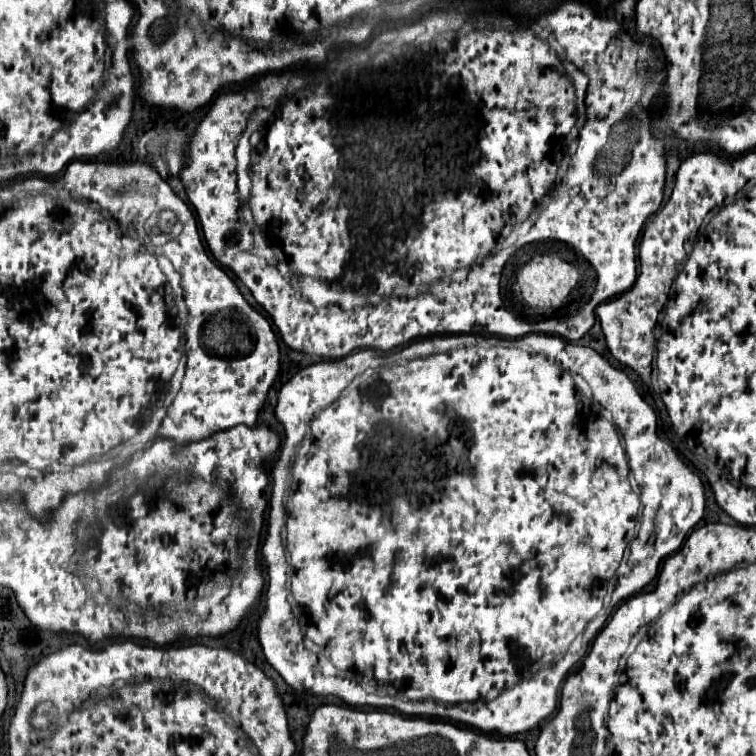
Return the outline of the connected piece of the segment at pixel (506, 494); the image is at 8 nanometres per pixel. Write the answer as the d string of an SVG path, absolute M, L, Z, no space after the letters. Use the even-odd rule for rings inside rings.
M467 333L467 334L462 334L462 335L444 335L444 336L443 336L443 337L432 337L432 339L424 339L424 341L418 341L418 343L412 343L412 345L407 345L407 346L405 346L405 347L403 347L403 348L401 348L401 349L399 349L399 350L397 350L397 351L394 351L394 352L391 352L391 353L390 353L390 354L389 354L389 355L384 355L384 354L381 354L381 355L383 355L383 356L385 356L385 357L386 357L386 360L385 360L385 361L384 361L384 363L380 363L380 367L374 367L374 365L372 365L372 355L370 355L370 349L366 349L366 351L358 351L358 353L352 353L352 355L348 355L348 357L344 357L344 359L336 359L336 361L320 361L320 363L314 363L314 365L310 365L310 367L304 367L304 369L302 369L302 371L298 371L298 373L296 373L296 375L294 375L294 377L292 377L292 379L290 379L290 381L288 381L288 383L286 383L286 385L284 385L284 387L282 387L282 389L280 389L280 395L278 395L278 405L276 405L276 419L278 419L278 421L280 421L280 423L282 423L282 427L284 427L284 433L286 433L286 441L284 441L284 443L282 443L282 451L280 451L280 455L278 455L278 457L277 457L277 459L276 459L276 462L275 462L275 463L274 463L274 464L273 464L273 465L272 465L272 467L271 467L271 469L270 469L270 476L271 476L271 480L272 480L272 492L271 492L271 498L270 498L270 502L269 502L269 504L270 504L270 508L269 508L269 510L270 510L270 511L269 511L269 517L268 517L268 523L270 523L270 525L268 525L268 537L266 537L266 541L265 541L265 543L264 543L264 547L262 547L262 557L263 557L263 558L264 558L264 561L265 561L265 563L266 563L266 566L267 566L267 572L268 572L268 593L266 593L266 601L264 601L264 609L262 609L262 613L260 613L260 621L258 621L258 639L260 639L260 645L262 645L262 651L264 651L264 657L266 657L266 661L268 661L268 663L270 663L270 665L272 665L272 667L274 667L274 669L276 669L276 671L278 671L278 673L280 673L280 675L282 675L282 679L284 679L284 681L286 681L286 683L288 683L288 685L290 685L290 687L292 687L292 689L296 689L296 691L300 691L300 693L312 693L312 695L336 695L336 697L340 697L340 699L344 699L344 701L346 701L346 703L348 703L348 705L356 705L356 707L362 707L362 705L370 705L370 707L384 707L384 709L394 709L394 711L398 711L398 713L404 713L404 715L416 715L416 717L420 717L420 715L424 715L424 717L444 717L444 719L448 719L448 721L454 721L454 723L466 723L466 725L468 725L468 727L474 727L474 729L480 729L480 731L486 731L486 733L490 733L490 731L498 731L498 733L502 733L502 735L514 735L514 733L522 733L522 731L528 731L528 729L532 729L532 727L536 727L536 725L538 725L538 723L540 723L540 721L542 721L542 719L546 719L546 717L550 717L550 715L552 715L552 711L554 711L554 709L556 709L556 701L554 701L554 697L556 697L556 695L558 695L558 685L560 685L560 683L562 683L562 679L564 679L564 677L566 677L566 673L568 673L568 669L570 669L570 667L572 667L572 665L574 665L574 663L576 663L576 661L578 661L578 659L580 659L580 657L582 657L582 655L584 655L584 649L586 649L586 647L588 647L588 643L590 643L590 637L592 637L592 639L594 639L594 637L596 637L596 633L598 633L598 631L600 631L600 629L602 629L602 628L603 628L603 626L604 626L604 623L606 623L606 622L607 622L607 619L608 619L608 617L609 617L609 616L610 616L610 615L611 615L611 614L612 614L612 613L613 613L613 611L614 611L614 610L615 610L615 609L614 609L614 608L616 608L616 606L617 606L617 605L619 605L619 604L620 604L620 603L621 603L621 602L622 602L622 601L624 601L624 599L626 599L626 597L630 597L630 595L634 595L634 593L638 593L638 591L640 591L640 590L641 590L641 589L642 589L642 588L643 588L643 587L644 587L644 585L646 585L646 583L650 583L650 581L652 581L652 579L654 579L654 577L656 577L656 571L658 571L658 565L660 565L660 561L662 561L662 559L664 559L664 557L668 557L668 555L672 555L672 553L676 553L676 551L678 551L678 549L680 549L680 547L682 547L682 541L684 541L684 539L686 539L686 535L688 535L688 533L690 533L690 531L692 531L692 529L694 529L694 525L696 525L696 523L698 523L698 521L700 521L700 519L702 519L702 515L704 515L704 503L706 503L706 497L704 497L704 485L698 485L698 475L696 475L696 473L694 473L694 471L692 471L692 469L690 469L690 467L688 467L688 465L686 465L686 463L684 463L684 461L682 461L682 459L680 459L680 457L678 457L678 455L676 455L676 451L674 451L674 449L672 449L672 445L670 445L670 443L668 443L668 441L664 441L664 439L660 439L660 437L658 437L658 425L656 425L656 413L654 413L654 411L652 411L652 407L650 407L650 405L648 405L648 403L646 403L646 401L644 401L644 399L642 399L642 397L640 397L640 393L638 393L638 391L636 391L636 387L634 387L634 383L632 383L632 379L630 379L630 377L628 377L628 375L626 375L626 373L624 373L624 371L622 371L622 369L616 369L616 367L612 367L612 365L610 365L610 363L608 363L608 361L606 361L606 359L604 359L604 357L602 357L602 355L598 355L598 353L596 353L596 351L594 351L594 349L590 349L590 347L582 347L582 345L574 345L574 343L566 343L566 341L565 341L565 340L564 340L564 339L562 339L562 338L561 338L561 337L558 337L558 336L555 336L555 335L546 335L546 334L542 334L542 333L530 333L530 334L528 334L528 335L526 335L526 336L523 336L523 337L520 337L520 338L518 338L518 339L510 339L510 338L504 338L504 337L499 337L499 336L492 336L492 335L491 335L491 336L489 336L489 335L487 335L487 336L484 336L484 335L482 335L482 334L473 334L473 333ZM368 369L372 369L372 371L374 371L374 377L372 377L372 379L370 379L370 381L368 381L368 383L366 383L366 385L364 385L364 387L360 387L360 389L356 389L356 387L352 387L352 389L348 389L348 391L346 391L346 387L348 387L348 385L350 385L350 383L352 383L352 381L354 381L354 379L356 379L356 377L358 377L358 375L362 375L362 373L364 373L364 371L368 371ZM286 473L292 473L292 479L294 479L294 481L296 481L296 483L298 483L298 485L296 485L296 487L294 487L294 489L292 489L292 491L290 491L290 493L289 493L289 495L288 495L288 497L287 497L287 499L286 499L286 496L287 496L287 492L288 492L288 490L289 490L289 489L288 489L288 488L289 488L289 485L288 485L288 484L289 484L289 482L288 482L288 481L286 481L286 480L283 480L283 479L282 479L282 477L286 477ZM286 520L287 520L287 523L286 523L286 531L287 531L287 535L286 535L286 551L287 551L287 555L288 555L288 561L289 561L289 564L290 564L290 567L292 567L292 571L294 571L294 575L292 575L292 579L290 579L290 589L288 589L288 586L287 586L287 576L286 576L286 570L287 570L287 567L288 567L288 562L287 562L287 559L286 559L286 556L285 556L285 552L284 552L284 545L283 545L283 543L282 543L282 535L281 535L281 529L282 529L282 526L283 526L283 525L284 525L284 523L285 523L285 522L286 522ZM627 545L628 545L628 546L629 546L629 550L630 550L630 553L628 553L628 555L629 555L629 557L628 557L628 561L622 561L622 558L623 558L623 556L624 556L624 554L625 554L625 552L627 552ZM556 579L564 579L564 587L558 587L558 591L556 591ZM293 599L294 599L294 603L296 603L296 605L300 605L300 607L302 607L302 609L304 609L304 613L306 613L306 615L308 615L308 619L310 619L310 621L308 621L308 629L306 629L306 635L308 635L308 637L310 637L310 639L312 639L312 641L314 641L314 643L316 643L316 645L318 645L318 647L320 647L320 649L322 649L322 653L324 653L324 655L326 655L326 657L328 657L328 659L330 659L330 661L332 661L332 663L334 663L334 667L336 667L336 669L342 669L342 671L346 671L346 675L344 675L344 677L340 677L340 675L336 675L336 677L324 677L324 675L322 675L322 673L320 673L320 669L318 669L318 657L316 657L316 653L312 653L312 651L308 651L308 649L306 649L306 647L304 647L304 641L302 641L302 629L300 629L300 623L298 623L298 619L296 619L296 617L294 617L294 613L293 613ZM534 663L546 663L546 667L542 667L542 669L540 669L540 671L536 671L536 673L534 673L534 675L532 675L532 677L530 677L530 679L522 679L522 673L524 673L524 669L528 669L528 667L530 667L530 665L534 665ZM510 697L514 697L514 701L518 701L518 705L520 705L520 707L522 707L522 713L506 713L506 701L510 701Z

